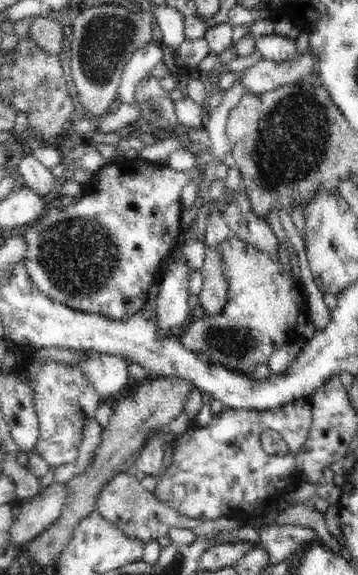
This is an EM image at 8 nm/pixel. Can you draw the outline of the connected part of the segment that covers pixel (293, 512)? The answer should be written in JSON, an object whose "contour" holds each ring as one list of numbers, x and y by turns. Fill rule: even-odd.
{"contour":[[307,501,297,503,289,507,289,509,278,513,275,523,280,526,303,526,309,528,317,534,318,539,325,546,336,554,339,552,339,542,331,536,326,528,325,514,320,513,313,505,309,505]]}

